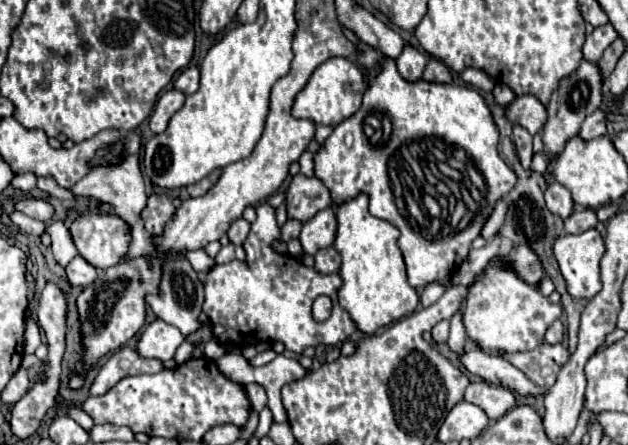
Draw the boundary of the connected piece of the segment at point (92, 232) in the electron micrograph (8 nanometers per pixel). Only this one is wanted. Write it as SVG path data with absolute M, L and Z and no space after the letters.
M87 212L69 226L69 232L79 254L101 270L117 264L131 246L131 226L115 214Z

